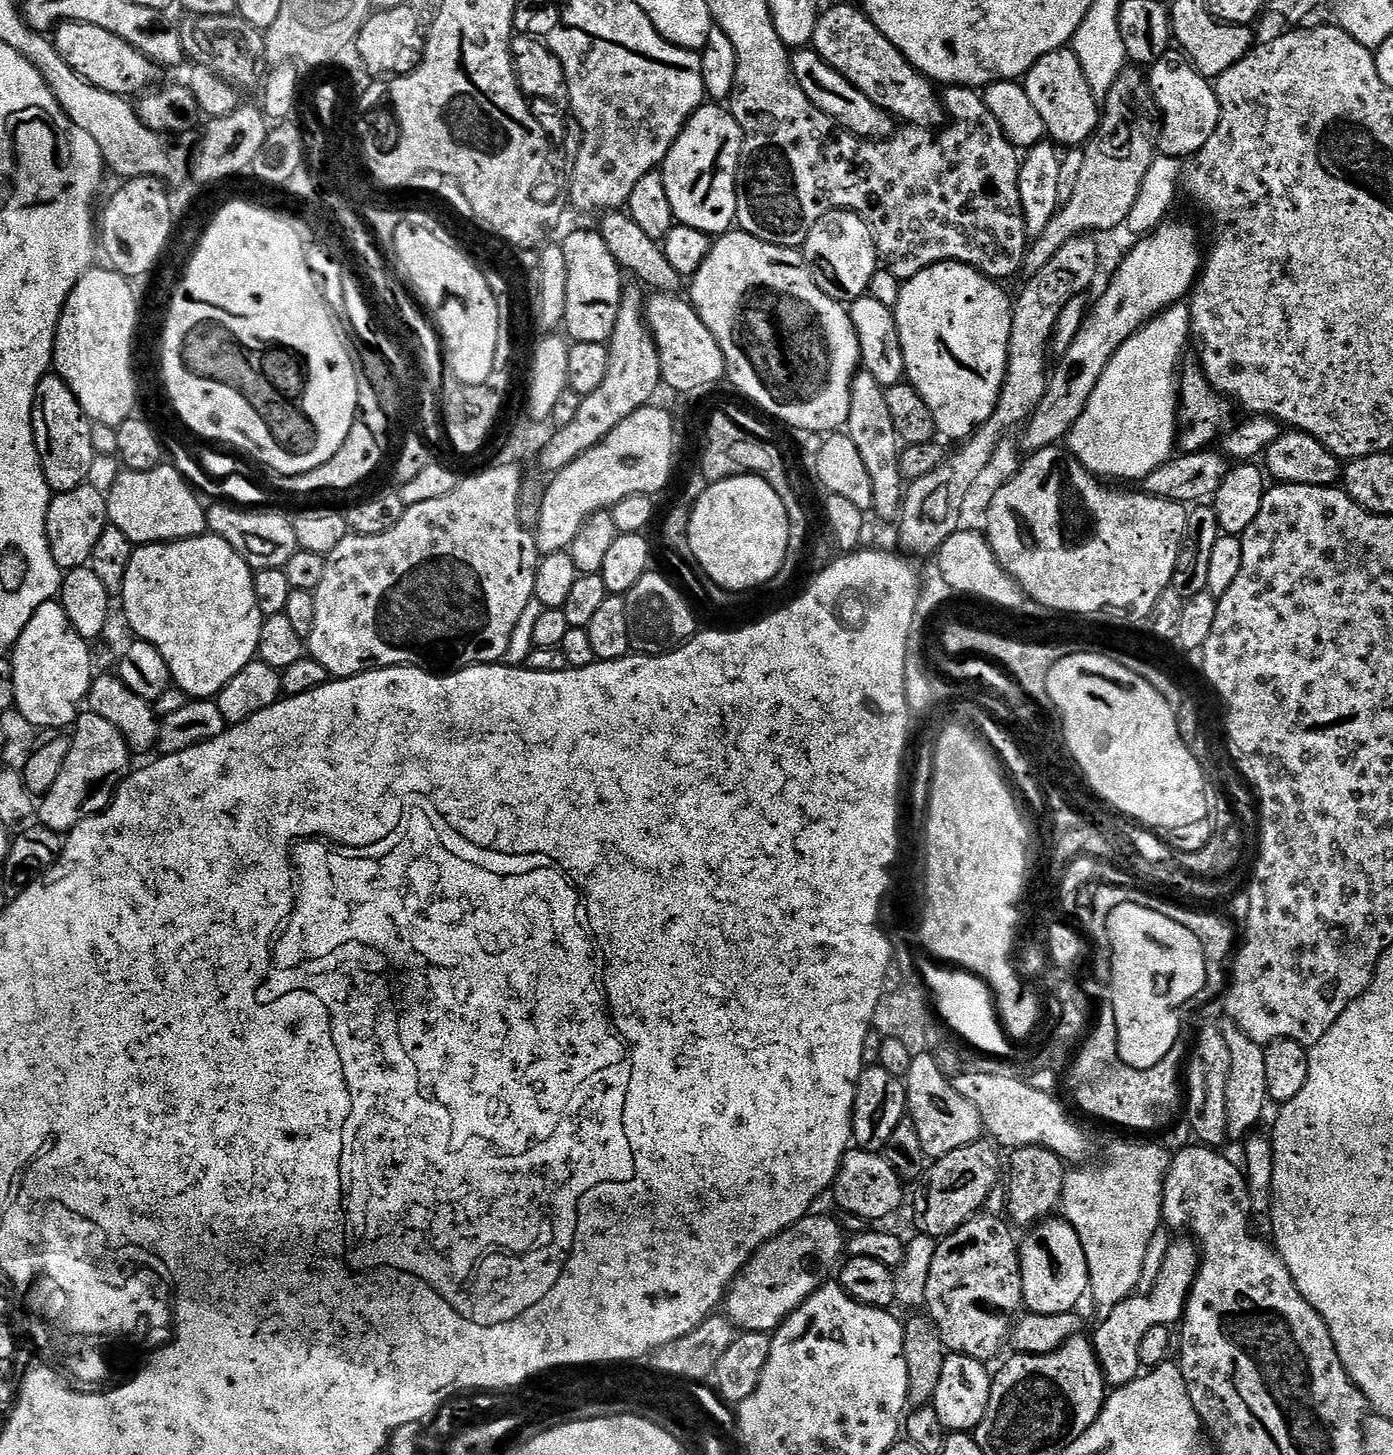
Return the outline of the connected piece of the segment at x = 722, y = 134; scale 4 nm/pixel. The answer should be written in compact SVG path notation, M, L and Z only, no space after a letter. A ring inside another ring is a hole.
M705 102L685 122L684 129L670 146L662 171L670 198L667 207L674 210L676 223L694 226L707 236L723 236L736 224L736 171L744 135L727 107Z

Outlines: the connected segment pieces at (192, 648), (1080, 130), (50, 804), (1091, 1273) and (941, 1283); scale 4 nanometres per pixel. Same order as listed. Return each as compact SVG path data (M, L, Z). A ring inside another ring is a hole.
M205 534L195 536L189 540L174 540L162 544L145 544L137 547L129 555L128 567L123 569L122 572L122 581L124 580L124 616L128 619L129 626L136 631L135 635L141 640L150 642L156 647L158 654L162 654L162 658L166 658L166 666L170 668L173 685L177 689L180 687L185 692L185 697L197 700L215 698L222 690L222 686L226 686L226 682L230 682L230 678L234 678L234 674L238 674L238 670L242 670L242 666L246 666L251 660L257 659L258 634L264 625L264 617L260 615L258 602L254 598L253 575L253 568L235 552L230 546L230 542L226 542L221 536L215 534Z
M1065 46L1046 54L1039 60L1022 80L1030 102L1042 114L1044 131L1047 139L1056 146L1084 146L1096 134L1102 115L1098 97L1090 90L1086 74L1082 74L1082 62L1072 53L1071 47Z
M90 710L81 711L71 729L70 739L70 754L66 754L62 774L58 774L54 786L50 786L50 790L38 804L39 823L61 834L71 832L86 817L103 812L112 803L117 788L130 772L128 744L122 734L118 734L118 730L114 730L114 726L106 722L106 718Z
M1116 1144L1101 1164L1092 1163L1073 1167L1065 1175L1060 1199L1063 1219L1076 1228L1084 1247L1091 1299L1096 1299L1101 1309L1107 1310L1115 1304L1124 1304L1140 1288L1147 1246L1162 1224L1164 1180L1168 1177L1170 1152L1156 1144Z
M977 1214L937 1243L926 1290L926 1312L938 1326L949 1353L992 1362L1004 1344L1006 1348L1009 1343L1013 1327L1024 1308L1020 1250L1017 1237L1012 1237L1011 1230L1009 1221L999 1215Z

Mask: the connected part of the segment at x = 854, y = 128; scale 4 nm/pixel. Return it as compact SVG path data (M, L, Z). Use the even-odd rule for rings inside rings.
M811 47L801 48L791 53L792 73L794 78L806 90L806 94L832 120L835 120L841 128L852 132L856 136L869 138L887 138L894 131L893 117L882 109L870 102L858 86L854 86L842 74L838 74L830 65L820 57Z

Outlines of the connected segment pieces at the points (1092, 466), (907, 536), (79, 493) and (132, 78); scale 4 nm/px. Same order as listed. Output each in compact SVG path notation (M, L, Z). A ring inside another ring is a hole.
M1181 302L1179 304L1173 304L1172 307L1164 309L1163 312L1160 313L1159 316L1153 316L1151 320L1148 321L1147 324L1144 325L1143 328L1137 330L1134 335L1128 339L1127 342L1124 343L1119 350L1115 352L1114 355L1110 358L1110 362L1106 366L1106 370L1102 370L1102 378L1098 378L1098 386L1094 386L1094 394L1090 394L1090 398L1086 402L1086 410L1082 410L1082 418L1078 418L1078 422L1074 422L1074 426L1067 434L1066 437L1066 447L1069 452L1075 456L1076 460L1080 463L1083 468L1087 468L1089 472L1092 473L1093 476L1097 478L1108 478L1104 476L1113 476L1116 480L1136 480L1136 482L1143 481L1145 476L1150 475L1158 466L1162 466L1166 461L1172 459L1174 455L1174 443L1178 438L1178 389L1180 387L1180 377L1182 375L1182 359L1180 360L1180 355L1184 352L1184 347L1187 346L1188 340L1190 344L1190 337L1192 336L1192 309L1189 307L1187 303Z
M1091 235L1075 236L1073 240L1065 242L1062 250L1058 250L1058 254L1054 254L1054 258L1050 258L1050 262L1046 262L1046 266L1042 266L1038 274L1027 277L1028 285L1021 290L1020 297L1015 297L1014 300L1008 343L1008 369L990 418L957 447L960 449L953 456L951 453L938 467L930 470L930 474L922 474L922 478L907 485L904 504L898 517L899 547L905 553L913 557L931 557L939 552L942 542L946 542L950 533L957 531L959 524L956 523L964 512L968 491L987 470L1000 439L1011 428L1019 429L1035 414L1048 389L1050 345L1058 314L1062 314L1062 306L1087 293L1091 286L1091 279L1098 268L1096 246L1097 241Z
M92 482L80 484L74 490L57 492L48 503L46 534L50 554L61 570L85 567L93 559L98 542L105 539L108 523L108 498Z
M69 20L55 29L54 43L58 54L66 58L66 66L70 66L82 78L86 78L86 82L110 94L132 98L132 95L135 97L153 87L152 79L155 78L158 68L152 63L152 59L134 50L134 46L118 38L118 34L110 34L110 30L102 30L102 26Z

